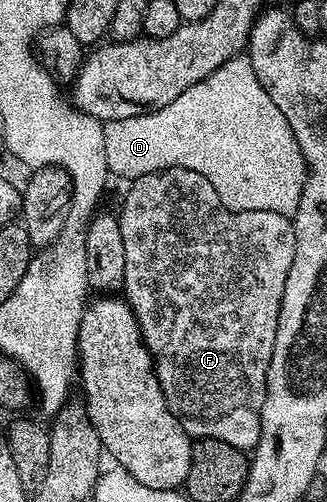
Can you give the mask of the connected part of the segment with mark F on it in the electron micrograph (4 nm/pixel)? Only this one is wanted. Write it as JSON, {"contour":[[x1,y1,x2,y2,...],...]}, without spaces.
{"contour":[[186,168,163,169,159,170,157,173,143,174,142,177,132,181,128,187,130,187,129,193,126,194,125,201,121,204,121,212,119,211,121,229,123,230,123,251,125,251,127,257,123,296,129,305,129,309,135,314,143,342,147,346,147,350,153,356,153,369,157,371,159,386,163,390,163,398,167,402,169,412,175,414,175,418,181,423,183,430,191,438,219,438,219,442,227,442,231,446,235,446,242,450,252,450,256,448,259,442,259,434,261,433,261,411,263,410,265,391,267,390,267,370,271,366,271,350,275,350,275,330,279,326,279,310,283,302,283,286,287,286,287,274,291,274,291,262,295,258,295,230,293,229,292,219,283,214,275,214,271,210,232,212,230,208,224,208,220,200,207,191,207,185,203,178,203,174,195,174,195,170,187,170]]}

